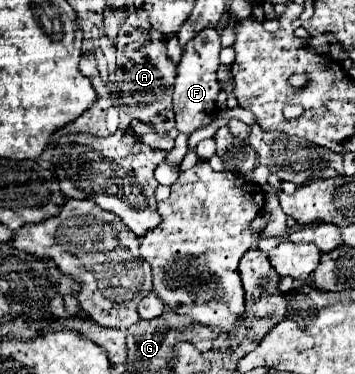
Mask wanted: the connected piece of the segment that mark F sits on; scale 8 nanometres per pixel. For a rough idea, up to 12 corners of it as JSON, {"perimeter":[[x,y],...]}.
{"perimeter":[[219,29],[191,39],[173,109],[185,135],[217,115]]}

